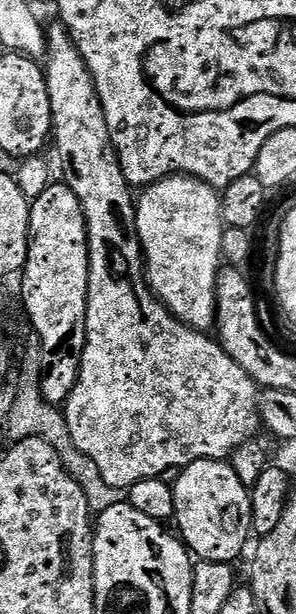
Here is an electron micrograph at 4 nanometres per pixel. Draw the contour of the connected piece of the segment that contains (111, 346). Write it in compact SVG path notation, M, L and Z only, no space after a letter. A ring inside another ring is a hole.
M62 23L46 29L47 52L45 57L45 71L47 73L47 89L49 90L49 106L51 107L51 126L53 129L53 148L59 155L59 164L63 167L62 179L71 187L73 194L77 194L77 202L83 211L83 217L87 223L87 249L89 250L89 286L87 287L87 302L85 315L87 317L87 341L83 351L83 361L79 367L77 386L73 386L73 394L65 405L65 415L68 422L69 434L77 449L87 454L93 460L94 465L101 470L101 475L109 487L129 490L137 482L166 477L170 468L182 470L188 464L198 460L222 460L226 461L237 450L237 446L244 444L246 440L256 439L255 432L261 428L259 414L259 400L261 389L233 358L223 349L218 339L212 338L206 332L199 332L182 324L176 316L156 298L147 284L145 269L143 266L143 248L139 244L139 238L135 235L135 205L136 197L129 187L125 174L121 170L121 162L115 153L115 147L109 134L109 126L105 122L105 110L101 106L101 98L95 89L93 78L73 42L73 38L63 27Z

